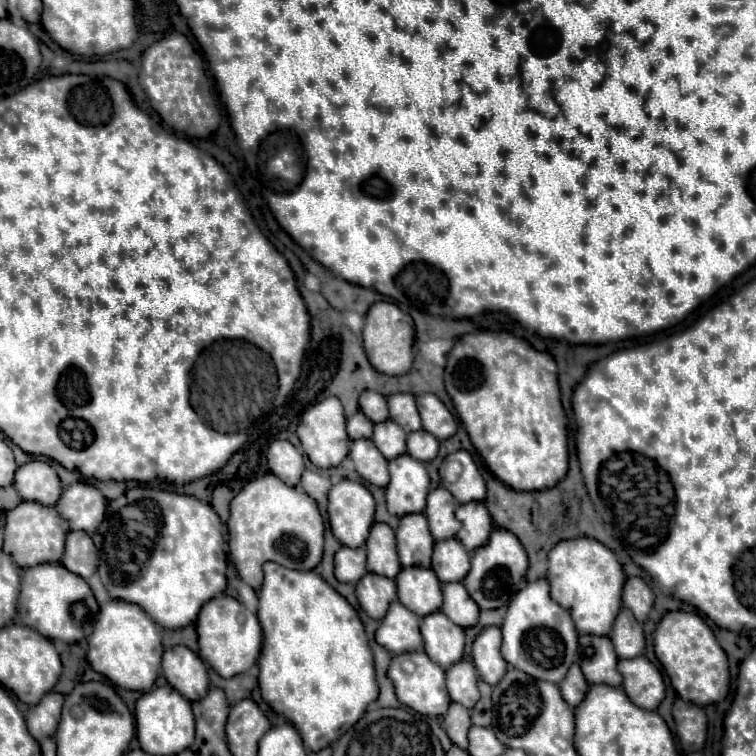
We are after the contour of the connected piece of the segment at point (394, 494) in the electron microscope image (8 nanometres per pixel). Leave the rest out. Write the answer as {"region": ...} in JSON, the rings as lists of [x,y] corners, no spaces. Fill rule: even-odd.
{"region":[[[400,454],[390,460],[390,484],[386,488],[386,506],[390,514],[402,516],[412,512],[422,512],[426,506],[426,494],[430,488],[430,478],[422,462],[410,458],[410,454]]]}

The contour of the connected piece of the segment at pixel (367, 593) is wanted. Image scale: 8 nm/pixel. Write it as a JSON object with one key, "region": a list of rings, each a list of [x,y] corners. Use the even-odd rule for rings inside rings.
{"region":[[[366,574],[356,584],[356,596],[366,614],[374,620],[382,620],[390,602],[396,598],[394,580],[382,578],[378,574]]]}

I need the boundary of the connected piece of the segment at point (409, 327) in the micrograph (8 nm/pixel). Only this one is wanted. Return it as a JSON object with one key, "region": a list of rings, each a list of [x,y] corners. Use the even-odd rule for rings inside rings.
{"region":[[[390,302],[372,304],[366,314],[362,338],[364,338],[366,356],[378,372],[384,372],[388,376],[400,376],[410,370],[412,360],[414,360],[414,352],[412,352],[414,320],[412,320],[412,316],[404,314],[396,304],[390,304]]]}

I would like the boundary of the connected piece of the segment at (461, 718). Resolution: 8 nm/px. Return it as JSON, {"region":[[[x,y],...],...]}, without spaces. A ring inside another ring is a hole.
{"region":[[[452,702],[446,716],[444,716],[442,728],[446,730],[448,738],[456,746],[462,746],[462,750],[466,750],[466,746],[468,746],[466,734],[468,734],[468,728],[470,728],[470,712],[464,706],[458,706],[456,702]]]}

